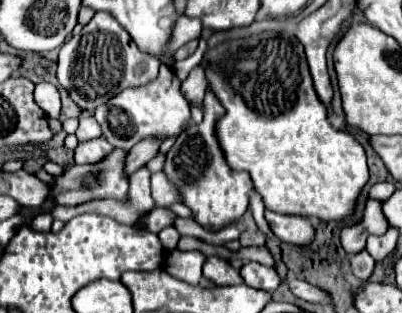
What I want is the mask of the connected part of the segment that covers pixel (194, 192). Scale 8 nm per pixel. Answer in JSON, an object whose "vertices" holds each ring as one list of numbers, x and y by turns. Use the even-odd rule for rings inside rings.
{"vertices":[[205,93,203,123,185,129,185,133,177,137,163,165,163,173,177,187,181,195,181,203,191,209,193,219,203,229,213,233,241,219,241,215,247,211,247,205,249,205,249,193,253,191,251,177,245,171,231,171,215,139,215,123,221,117,221,113,225,113,225,109,217,101,217,97,213,97,211,93]]}

